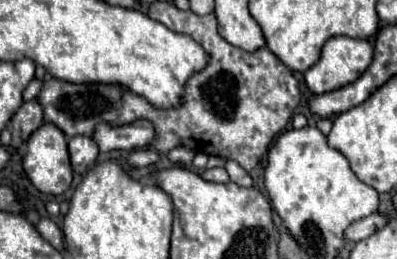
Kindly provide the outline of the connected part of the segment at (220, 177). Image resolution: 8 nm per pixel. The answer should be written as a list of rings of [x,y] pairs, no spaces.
[[[215,167],[215,169],[207,169],[201,173],[201,177],[205,181],[213,181],[213,183],[227,183],[229,181],[229,175],[223,167]]]

